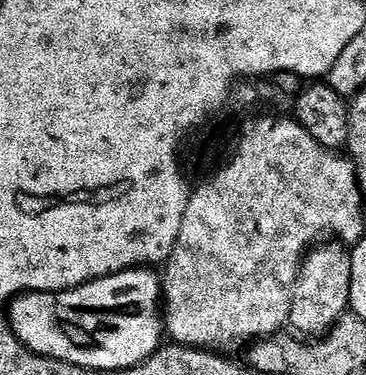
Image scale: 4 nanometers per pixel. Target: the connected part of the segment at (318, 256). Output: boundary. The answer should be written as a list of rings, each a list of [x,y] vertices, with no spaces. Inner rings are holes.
[[[336,240],[317,245],[300,264],[300,275],[296,278],[295,286],[292,287],[292,307],[288,326],[300,336],[327,335],[336,321],[348,310],[349,296],[349,251]]]

